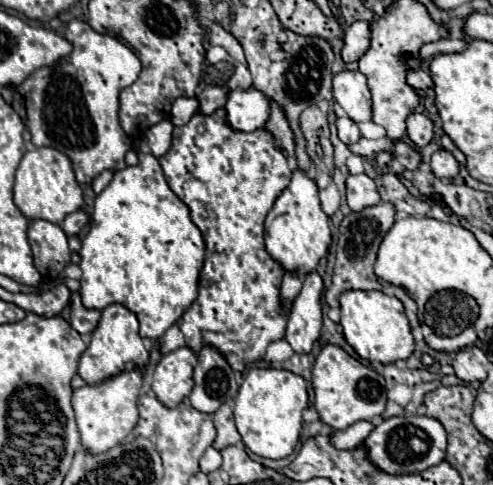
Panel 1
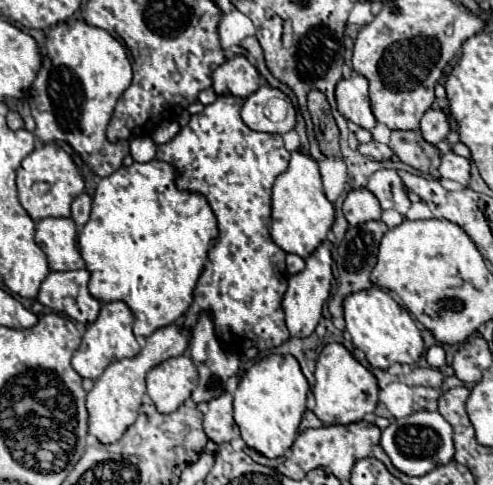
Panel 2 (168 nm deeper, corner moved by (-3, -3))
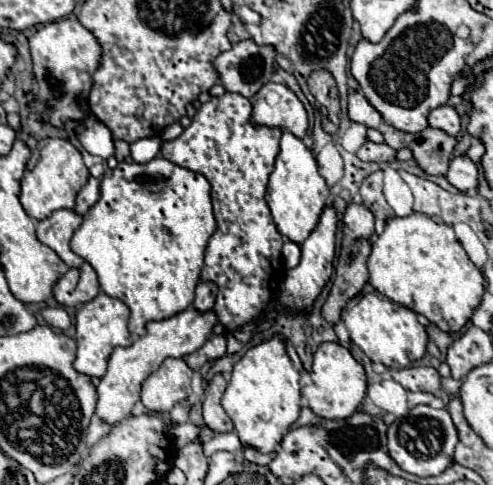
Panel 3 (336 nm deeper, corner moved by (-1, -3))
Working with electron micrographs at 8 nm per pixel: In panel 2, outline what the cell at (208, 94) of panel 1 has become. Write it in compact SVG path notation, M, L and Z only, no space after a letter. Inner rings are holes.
M235 55L221 63L213 75L213 91L217 95L235 95L235 97L249 97L259 89L261 75L257 67L245 57L245 55Z

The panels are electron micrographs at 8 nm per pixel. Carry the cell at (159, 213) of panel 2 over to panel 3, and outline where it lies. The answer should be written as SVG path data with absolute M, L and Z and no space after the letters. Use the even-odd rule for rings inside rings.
M155 157L143 165L123 161L111 175L101 179L101 197L83 215L83 223L71 239L71 249L97 271L101 291L109 297L121 299L129 307L130 333L143 336L149 321L169 319L191 307L203 267L205 247L217 227L209 191L211 185L201 173L183 169L163 157Z

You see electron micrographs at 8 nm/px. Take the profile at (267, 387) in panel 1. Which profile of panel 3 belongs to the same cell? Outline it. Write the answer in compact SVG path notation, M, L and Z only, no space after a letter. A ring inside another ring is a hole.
M273 337L249 349L233 367L223 395L223 409L231 417L241 443L261 453L275 451L291 423L297 421L301 409L299 382L303 366L295 349L287 343L285 339Z

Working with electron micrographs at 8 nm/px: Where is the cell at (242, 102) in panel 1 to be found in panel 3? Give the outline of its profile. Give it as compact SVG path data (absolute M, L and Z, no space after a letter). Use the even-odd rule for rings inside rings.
M281 83L263 85L253 97L253 125L269 125L287 129L303 139L307 133L307 113L295 93Z

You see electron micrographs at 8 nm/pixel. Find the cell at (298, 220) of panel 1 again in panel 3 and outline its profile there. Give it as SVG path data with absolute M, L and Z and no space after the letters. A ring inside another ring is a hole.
M283 131L281 151L277 155L275 169L269 177L265 199L271 209L277 231L297 245L301 245L309 237L309 233L317 227L317 221L327 205L329 187L325 185L325 179L319 175L315 155L303 145L301 139L297 139L289 131Z

